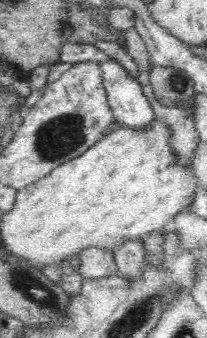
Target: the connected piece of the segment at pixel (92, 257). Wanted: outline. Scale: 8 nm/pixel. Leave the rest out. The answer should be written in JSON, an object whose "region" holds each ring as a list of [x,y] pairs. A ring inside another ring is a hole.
{"region":[[[89,246],[78,254],[79,273],[86,278],[102,278],[117,272],[117,264],[112,249]]]}

